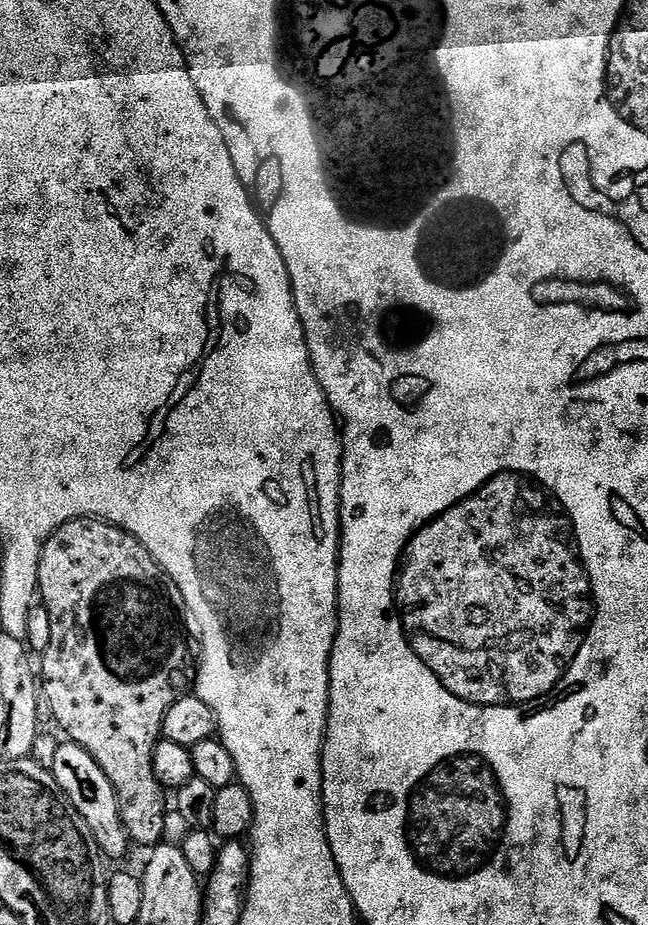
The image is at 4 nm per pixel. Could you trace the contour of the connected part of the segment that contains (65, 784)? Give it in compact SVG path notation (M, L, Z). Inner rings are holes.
M60 742L57 746L57 754L54 756L54 764L51 769L52 777L58 782L58 786L64 791L64 796L76 807L78 814L88 827L87 835L94 841L95 847L105 852L108 856L124 856L130 849L128 831L124 829L124 823L120 817L120 803L116 797L114 786L110 778L94 762L94 758L80 744Z

